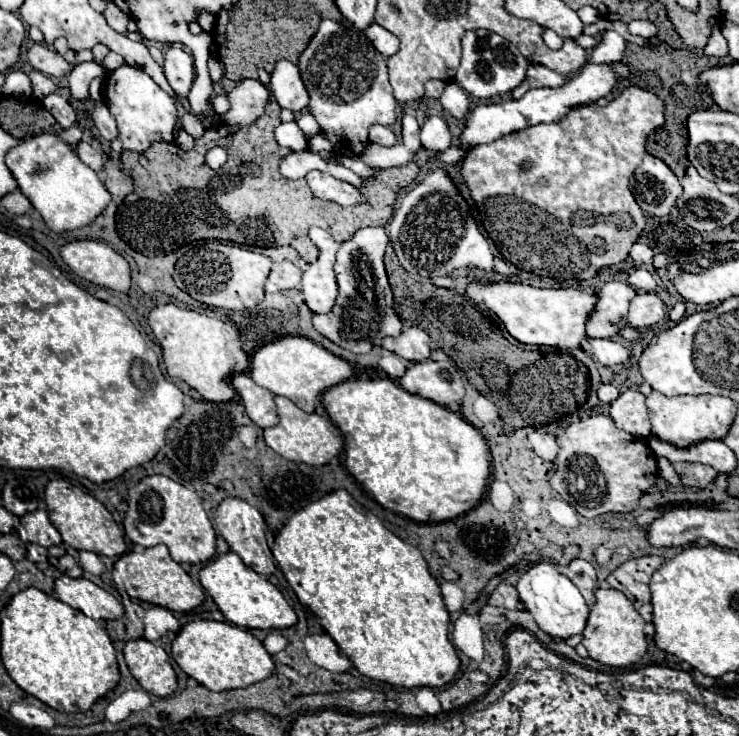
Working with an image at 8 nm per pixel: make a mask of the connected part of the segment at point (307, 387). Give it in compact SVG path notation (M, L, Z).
M286 336L286 338L280 338L278 342L270 342L262 346L252 356L250 376L258 386L264 386L278 396L290 398L304 412L314 412L320 396L328 388L352 378L354 370L344 358L338 358L336 354L324 350L312 340L304 336Z

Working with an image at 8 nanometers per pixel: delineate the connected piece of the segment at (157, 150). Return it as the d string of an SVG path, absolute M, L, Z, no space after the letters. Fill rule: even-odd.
M272 100L252 126L212 126L196 140L196 146L190 152L184 152L174 142L154 144L154 148L142 156L122 152L122 164L134 180L134 192L124 198L116 212L116 232L132 248L130 254L136 260L140 274L148 274L156 280L156 290L174 296L192 308L202 306L172 280L176 260L198 240L224 240L252 248L290 244L304 260L314 262L318 258L318 248L308 238L312 226L326 228L336 242L348 240L360 228L384 226L392 218L394 200L400 188L416 180L420 172L414 162L396 168L376 168L376 176L366 178L358 188L366 198L364 204L348 208L332 204L316 198L304 178L288 180L280 174L280 160L292 150L282 148L274 140L274 128L278 124L280 106ZM216 134L226 136L216 140ZM214 146L222 146L228 152L228 162L218 172L204 162L204 154Z

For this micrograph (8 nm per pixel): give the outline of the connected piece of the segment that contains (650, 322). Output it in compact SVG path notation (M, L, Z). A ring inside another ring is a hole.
M638 292L630 302L628 324L634 328L650 328L664 320L666 304L650 292Z

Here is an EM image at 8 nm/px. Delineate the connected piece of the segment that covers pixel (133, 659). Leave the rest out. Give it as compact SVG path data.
M144 638L130 640L124 646L126 664L138 684L154 696L170 696L176 690L176 674L170 664L170 656L162 646Z

